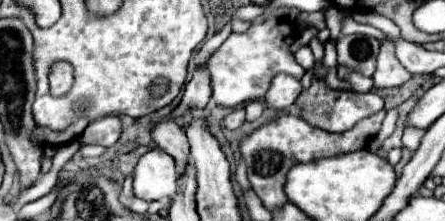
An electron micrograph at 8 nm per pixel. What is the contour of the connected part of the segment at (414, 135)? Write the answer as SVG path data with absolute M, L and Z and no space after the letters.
M405 127L405 133L403 133L403 145L409 149L409 151L415 151L421 143L421 137L425 135L427 129L415 129L415 127Z

